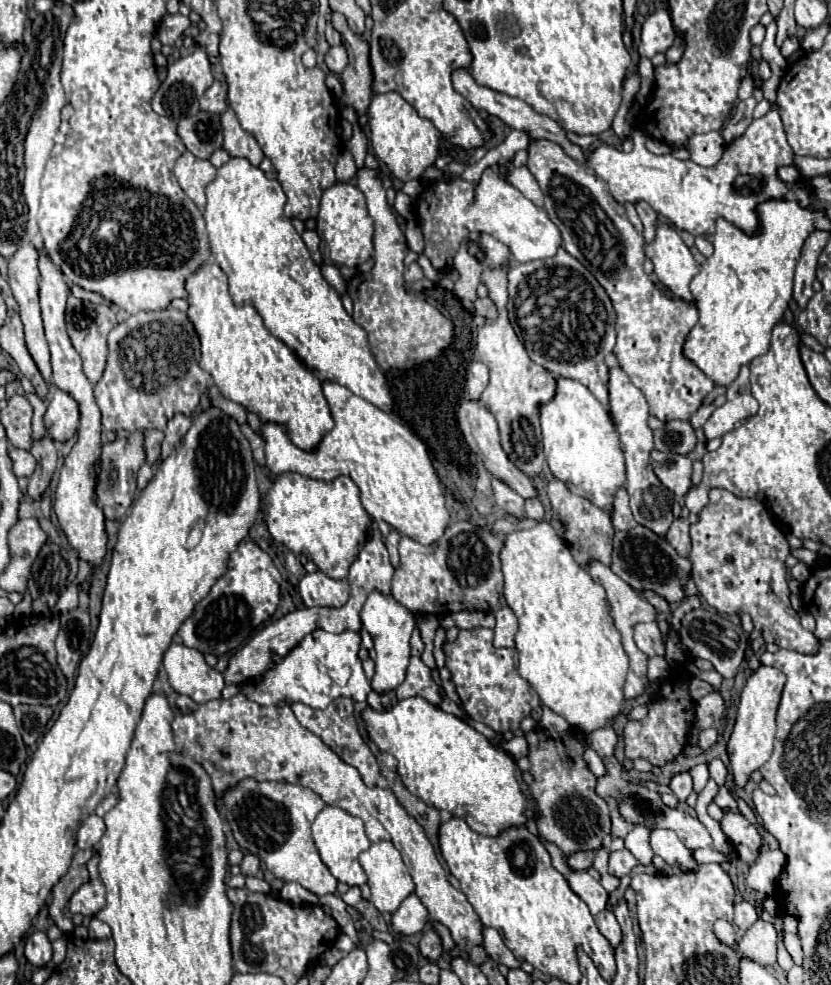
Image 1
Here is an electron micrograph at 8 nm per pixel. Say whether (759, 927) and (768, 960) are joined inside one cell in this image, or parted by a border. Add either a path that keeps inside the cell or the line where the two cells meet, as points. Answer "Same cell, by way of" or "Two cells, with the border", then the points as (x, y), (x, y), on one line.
Same cell, by way of (760, 944)

